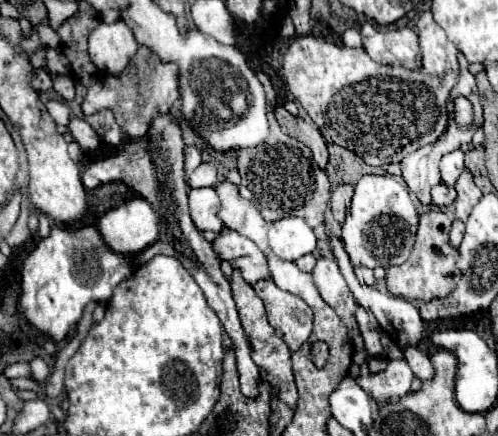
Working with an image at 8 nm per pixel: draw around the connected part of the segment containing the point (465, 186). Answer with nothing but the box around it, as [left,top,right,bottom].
[455,167,481,221]

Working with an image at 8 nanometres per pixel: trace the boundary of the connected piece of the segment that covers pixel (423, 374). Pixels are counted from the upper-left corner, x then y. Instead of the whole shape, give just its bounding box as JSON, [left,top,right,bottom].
[403,347,435,381]

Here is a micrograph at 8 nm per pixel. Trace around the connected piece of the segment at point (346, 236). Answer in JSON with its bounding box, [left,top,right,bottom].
[341,175,419,269]

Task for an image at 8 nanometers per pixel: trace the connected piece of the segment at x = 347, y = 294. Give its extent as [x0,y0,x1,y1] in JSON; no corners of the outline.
[311,257,359,337]

